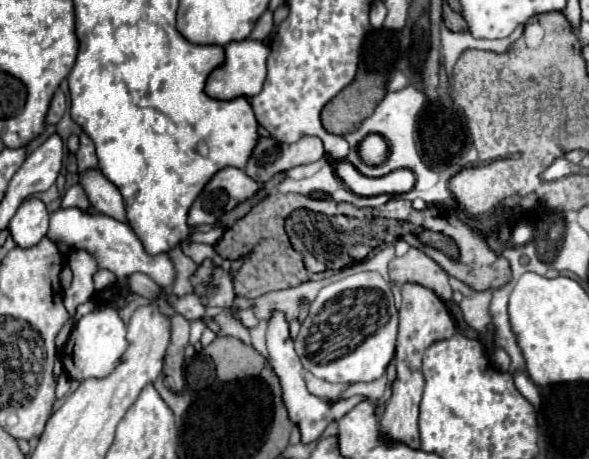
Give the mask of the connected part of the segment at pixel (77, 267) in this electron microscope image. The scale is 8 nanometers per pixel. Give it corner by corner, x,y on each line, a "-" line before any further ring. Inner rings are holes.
72,250
70,256
68,256
68,264
70,264
70,270
74,274
72,286
64,294
64,306
66,306
66,310
70,314
70,322
58,334
58,338
60,338
58,344
60,346
66,342
70,330
74,326
72,316
76,312
76,306
88,302
92,298
92,294
96,292
94,290
94,274
98,272
98,260
88,250

